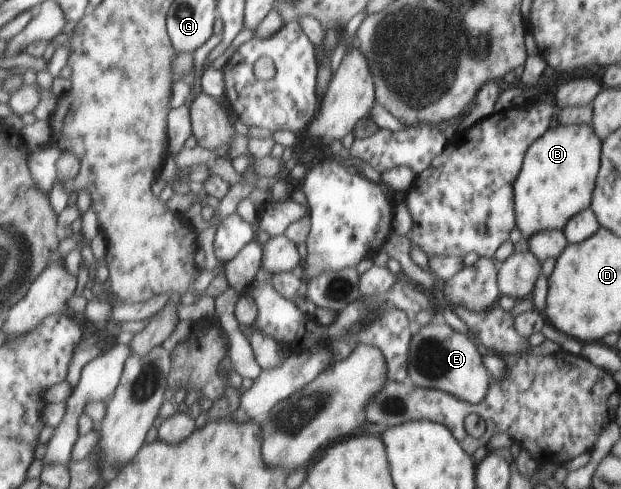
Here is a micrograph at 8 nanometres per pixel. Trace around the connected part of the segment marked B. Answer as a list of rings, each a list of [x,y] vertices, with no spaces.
[[[557,124],[533,141],[533,150],[525,154],[521,178],[517,178],[517,228],[521,238],[541,230],[563,230],[583,209],[590,206],[600,165],[601,139],[589,124]]]

